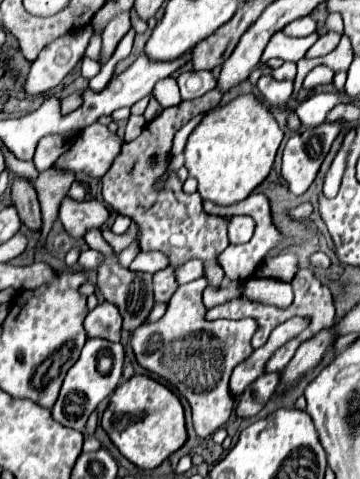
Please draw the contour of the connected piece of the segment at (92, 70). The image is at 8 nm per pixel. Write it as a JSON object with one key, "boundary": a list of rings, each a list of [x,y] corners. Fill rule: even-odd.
{"boundary":[[[86,56],[80,60],[80,66],[82,66],[82,76],[84,76],[84,78],[88,78],[88,80],[90,80],[90,78],[94,78],[94,76],[100,72],[100,66],[98,66],[94,60],[86,58]]]}

